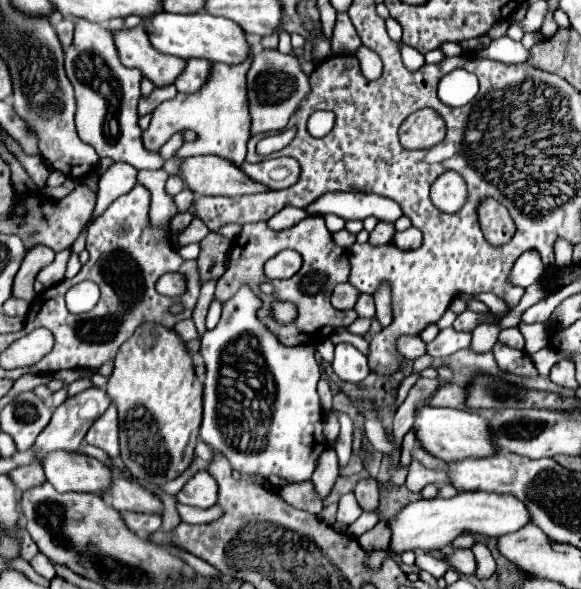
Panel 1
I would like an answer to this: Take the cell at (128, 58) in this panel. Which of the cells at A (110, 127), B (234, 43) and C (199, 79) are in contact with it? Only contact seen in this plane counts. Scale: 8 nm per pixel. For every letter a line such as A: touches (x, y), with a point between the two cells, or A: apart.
A: touches (120, 60)
B: touches (157, 49)
C: touches (180, 72)

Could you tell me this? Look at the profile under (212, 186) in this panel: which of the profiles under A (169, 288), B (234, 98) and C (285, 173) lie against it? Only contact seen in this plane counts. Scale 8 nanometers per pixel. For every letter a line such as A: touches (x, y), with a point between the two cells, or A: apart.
A: apart
B: touches (215, 155)
C: touches (254, 179)

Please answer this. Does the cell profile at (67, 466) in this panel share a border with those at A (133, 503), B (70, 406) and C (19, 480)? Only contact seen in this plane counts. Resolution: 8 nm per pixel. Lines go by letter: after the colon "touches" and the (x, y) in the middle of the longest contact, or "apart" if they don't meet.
A: touches (110, 482)
B: touches (58, 450)
C: touches (42, 471)

